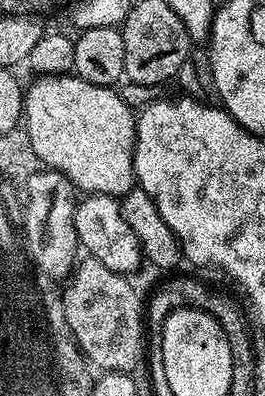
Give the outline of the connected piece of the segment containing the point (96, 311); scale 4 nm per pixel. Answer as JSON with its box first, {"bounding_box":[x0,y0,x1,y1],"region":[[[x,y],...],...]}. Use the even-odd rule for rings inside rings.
{"bounding_box":[61,256,145,372],"region":[[[87,256],[76,265],[70,275],[71,283],[61,290],[61,301],[65,320],[75,339],[79,351],[92,367],[100,366],[103,372],[131,372],[139,365],[139,357],[143,354],[143,334],[145,335],[145,302],[139,299],[139,294],[130,286],[128,279],[122,274],[105,268],[97,259]]]}

